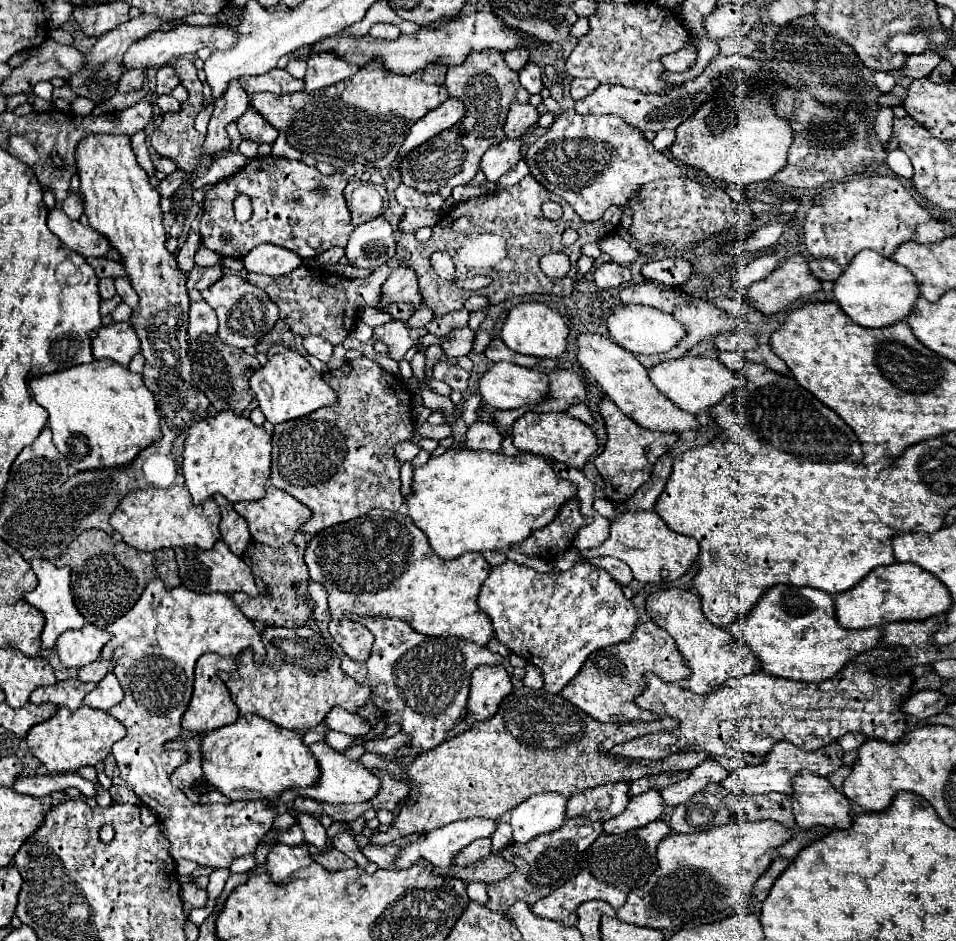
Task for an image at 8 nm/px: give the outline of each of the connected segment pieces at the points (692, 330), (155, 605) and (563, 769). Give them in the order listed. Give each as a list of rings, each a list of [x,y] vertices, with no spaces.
[[[643,280],[640,284],[625,286],[625,288],[621,288],[619,296],[623,304],[645,304],[645,306],[659,308],[659,310],[671,314],[675,320],[679,320],[679,324],[683,324],[683,328],[687,328],[687,336],[685,336],[673,350],[669,350],[669,352],[665,352],[665,354],[655,354],[655,356],[639,356],[639,362],[641,362],[645,368],[651,368],[653,364],[663,362],[663,360],[681,358],[681,356],[685,356],[697,342],[701,342],[705,336],[723,334],[723,332],[735,330],[735,328],[739,326],[739,320],[737,320],[735,316],[731,316],[731,314],[715,308],[711,302],[701,300],[701,298],[695,298],[695,296],[689,296],[689,294],[681,292],[679,288],[671,288],[671,286],[665,286],[665,284],[659,284],[659,282]]]
[[[151,580],[147,584],[143,596],[137,600],[135,608],[127,612],[127,616],[121,616],[115,620],[115,624],[107,626],[107,632],[111,632],[111,641],[101,650],[101,658],[115,660],[113,674],[121,682],[121,688],[125,692],[125,698],[109,710],[113,718],[117,718],[125,728],[127,736],[113,744],[111,754],[119,766],[119,776],[131,786],[131,790],[141,798],[141,802],[157,816],[161,822],[163,836],[169,840],[169,854],[179,860],[187,858],[197,862],[199,866],[211,866],[211,868],[229,868],[231,862],[239,856],[253,854],[255,846],[263,840],[263,836],[269,832],[275,808],[271,802],[265,800],[243,800],[243,802],[229,802],[229,806],[203,806],[197,808],[195,802],[191,802],[181,790],[177,790],[169,782],[169,774],[183,762],[183,752],[165,752],[163,744],[167,740],[175,740],[181,734],[181,718],[189,706],[191,692],[193,692],[193,668],[201,654],[205,652],[217,652],[223,656],[239,656],[245,648],[253,648],[261,634],[255,630],[253,622],[233,604],[231,596],[227,594],[197,594],[183,586],[177,586],[173,590],[165,588],[163,580]]]
[[[519,688],[513,690],[509,696],[503,698],[499,704],[499,710],[495,716],[473,724],[463,734],[455,736],[455,740],[447,740],[439,744],[439,748],[431,748],[423,754],[419,754],[407,768],[399,768],[393,760],[387,760],[379,754],[363,754],[359,760],[367,770],[385,770],[393,776],[399,776],[399,780],[407,780],[411,792],[407,794],[407,800],[403,802],[401,810],[395,816],[395,824],[387,830],[387,834],[373,834],[369,838],[369,844],[381,846],[389,844],[397,838],[403,838],[407,834],[425,834],[435,828],[441,828],[445,824],[451,824],[455,820],[465,820],[471,816],[483,816],[483,818],[501,818],[505,812],[513,810],[517,804],[527,800],[531,794],[537,792],[561,792],[563,796],[571,798],[573,794],[607,784],[607,782],[633,782],[643,776],[661,774],[661,772],[677,772],[677,770],[689,770],[701,764],[701,760],[681,760],[681,758],[663,758],[663,760],[639,760],[639,758],[619,758],[609,756],[609,750],[619,744],[627,742],[631,738],[643,736],[647,732],[655,732],[659,724],[643,724],[643,722],[629,722],[629,724],[603,724],[593,720],[589,714],[585,714],[581,708],[567,702],[563,696],[551,696],[549,692],[543,692],[543,688]]]

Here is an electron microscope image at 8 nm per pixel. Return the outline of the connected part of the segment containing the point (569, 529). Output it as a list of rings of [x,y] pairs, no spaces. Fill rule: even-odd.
[[[571,498],[569,502],[565,502],[561,506],[557,518],[549,526],[545,526],[541,530],[533,530],[527,540],[523,540],[511,548],[519,554],[535,556],[545,562],[555,562],[559,554],[563,554],[565,550],[571,548],[575,534],[585,524],[593,522],[593,516],[583,516],[579,508],[581,508],[581,500]]]

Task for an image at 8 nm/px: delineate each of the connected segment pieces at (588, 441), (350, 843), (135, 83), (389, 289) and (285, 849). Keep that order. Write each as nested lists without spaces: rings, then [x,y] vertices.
[[[525,412],[511,426],[511,438],[513,438],[513,446],[519,448],[521,452],[549,456],[553,460],[565,462],[579,470],[585,466],[589,456],[597,450],[597,436],[593,434],[593,430],[585,422],[571,418],[567,412]]]
[[[341,832],[341,834],[337,834],[331,842],[333,842],[333,846],[335,846],[337,850],[341,850],[341,852],[343,852],[343,854],[347,854],[349,858],[353,858],[353,860],[357,862],[357,866],[359,866],[359,868],[363,868],[365,872],[373,874],[375,870],[379,870],[379,866],[377,866],[375,862],[371,862],[371,860],[367,860],[367,858],[363,856],[361,848],[357,846],[357,842],[353,840],[353,836],[351,836],[349,832]]]
[[[127,70],[127,72],[123,74],[123,80],[119,80],[119,92],[125,94],[125,92],[129,92],[129,90],[141,88],[143,78],[145,78],[145,72],[143,72],[143,70]]]
[[[397,268],[389,274],[387,284],[383,284],[383,296],[379,306],[387,308],[391,304],[411,304],[413,308],[419,308],[423,304],[421,292],[417,288],[417,276],[411,268]]]
[[[277,844],[271,854],[267,856],[267,872],[273,876],[273,880],[287,880],[291,876],[291,872],[305,868],[313,862],[311,854],[309,854],[309,846],[307,844],[299,844],[299,846],[285,846],[285,844]]]

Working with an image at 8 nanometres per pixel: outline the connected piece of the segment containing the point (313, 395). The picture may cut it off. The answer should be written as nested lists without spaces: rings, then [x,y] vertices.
[[[273,344],[267,352],[267,364],[263,364],[251,378],[249,386],[259,402],[261,412],[271,424],[279,424],[285,420],[301,418],[305,414],[311,414],[315,408],[331,406],[337,402],[337,394],[323,382],[321,374],[313,370],[313,366],[307,362],[305,356],[301,356],[295,350],[289,350],[283,344]]]

